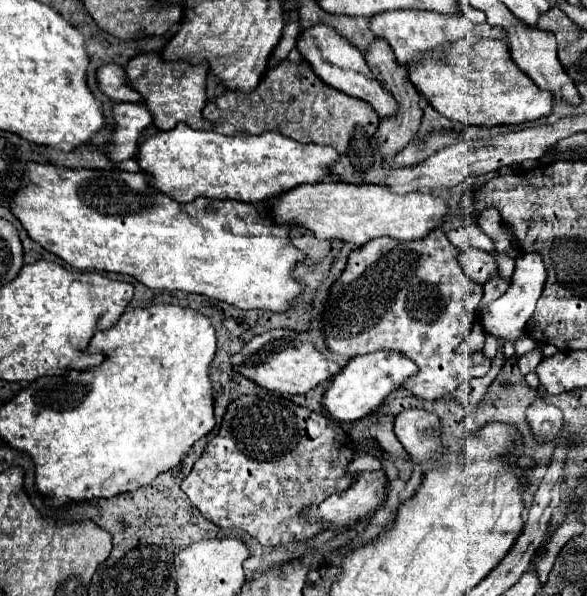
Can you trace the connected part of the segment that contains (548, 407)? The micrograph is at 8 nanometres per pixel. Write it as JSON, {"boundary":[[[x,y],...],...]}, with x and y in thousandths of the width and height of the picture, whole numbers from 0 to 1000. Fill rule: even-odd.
{"boundary":[[[913,668],[896,688],[896,708],[917,742],[944,738],[957,718],[957,691],[930,668]]]}

